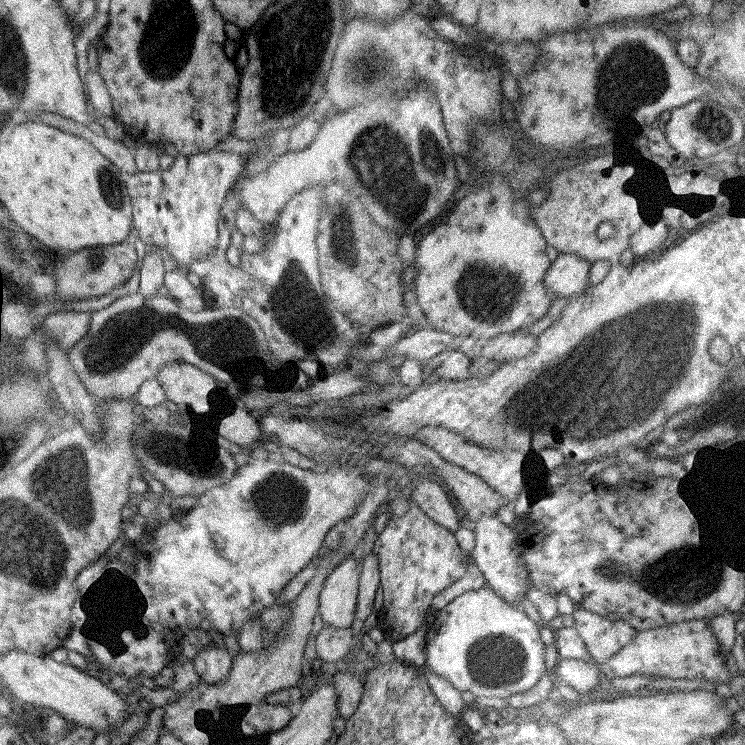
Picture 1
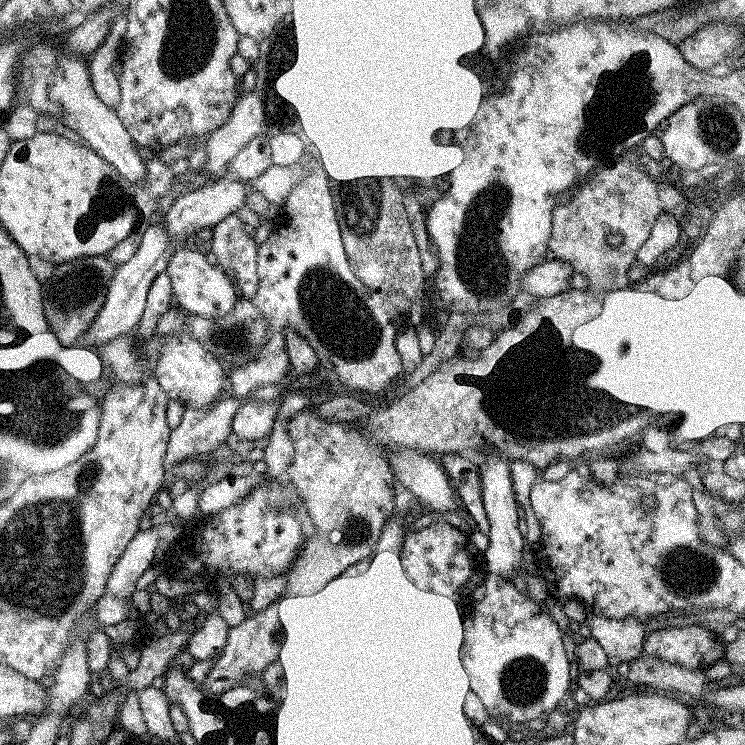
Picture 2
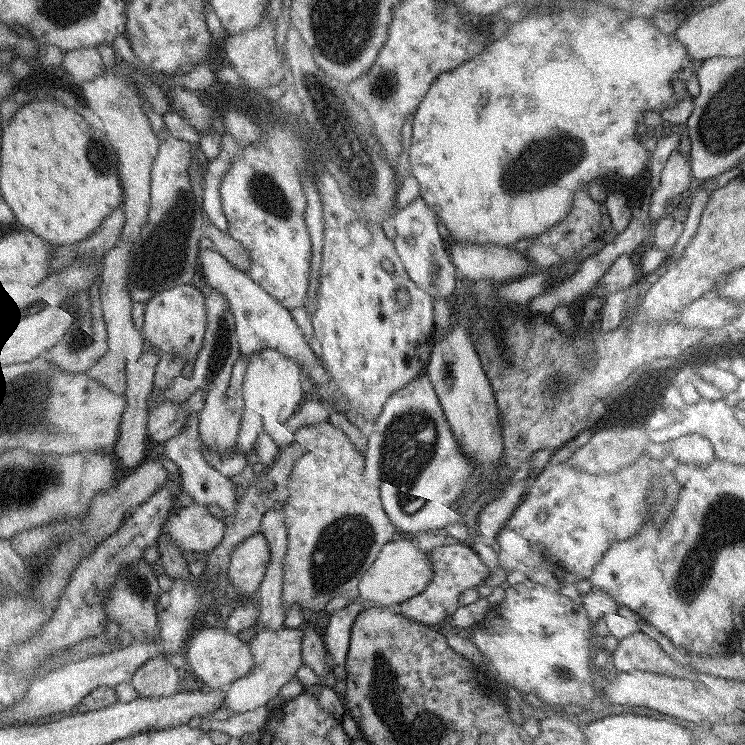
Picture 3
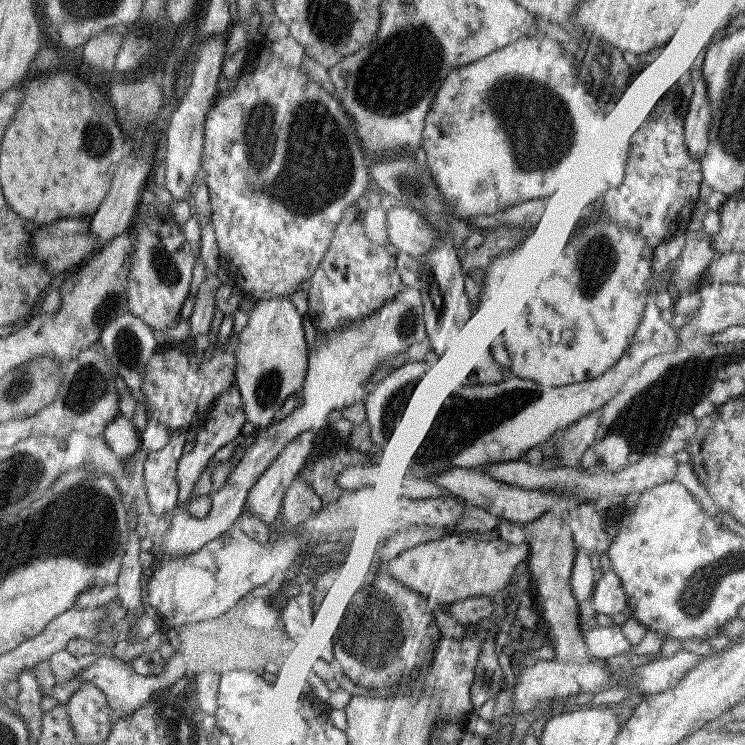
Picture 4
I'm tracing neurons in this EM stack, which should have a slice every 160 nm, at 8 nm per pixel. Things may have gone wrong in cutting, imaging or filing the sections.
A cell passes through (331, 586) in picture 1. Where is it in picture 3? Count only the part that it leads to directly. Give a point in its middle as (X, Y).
(403, 571)

